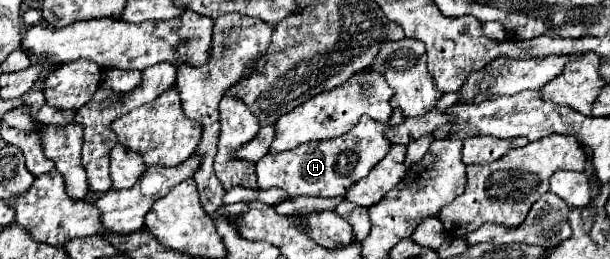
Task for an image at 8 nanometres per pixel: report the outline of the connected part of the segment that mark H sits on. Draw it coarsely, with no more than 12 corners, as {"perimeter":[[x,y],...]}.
{"perimeter":[[362,117],[332,141],[256,163],[260,189],[344,197],[386,157],[388,125]]}

